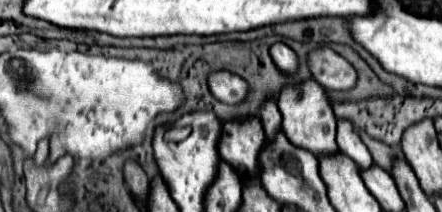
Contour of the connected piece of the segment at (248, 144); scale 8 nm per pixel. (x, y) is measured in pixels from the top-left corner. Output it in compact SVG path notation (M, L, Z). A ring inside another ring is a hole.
M247 120L247 122L225 122L223 124L223 134L219 140L219 156L233 166L233 170L239 174L239 178L255 178L259 180L259 154L265 146L267 138L263 134L261 120Z

